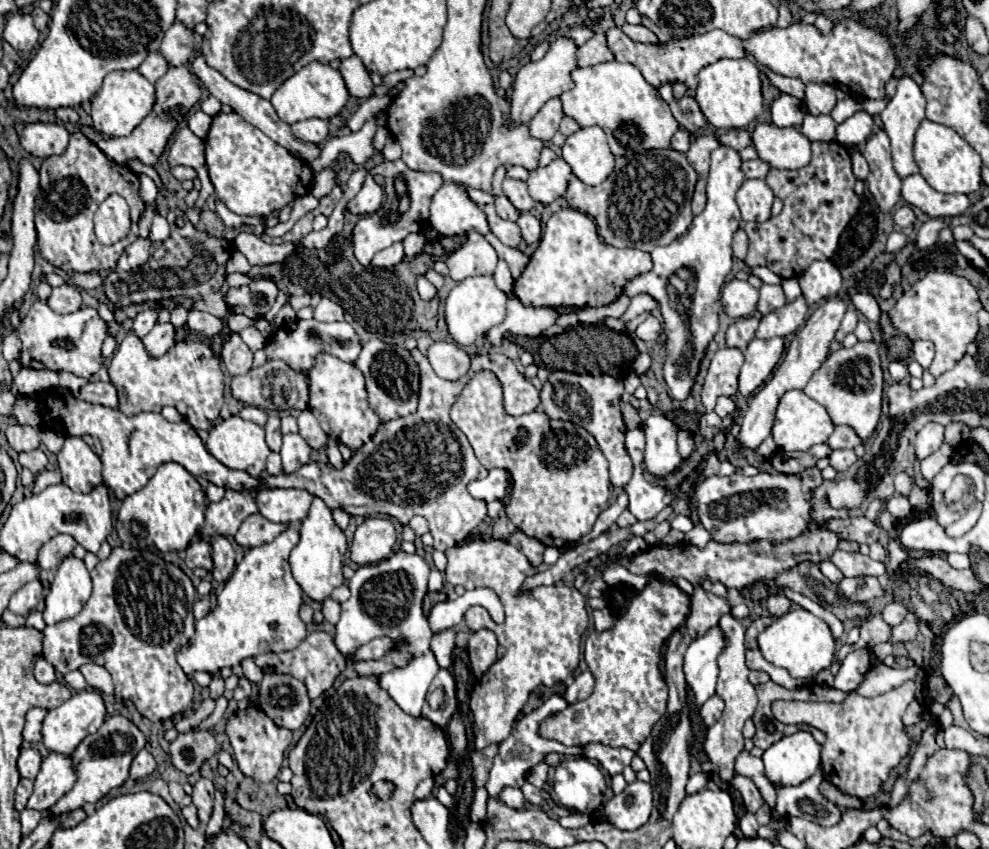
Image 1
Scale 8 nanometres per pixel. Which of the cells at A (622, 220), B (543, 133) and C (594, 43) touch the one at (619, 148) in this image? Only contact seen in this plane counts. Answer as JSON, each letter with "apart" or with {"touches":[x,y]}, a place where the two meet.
{"A":{"touches":[643,151]},"B":{"touches":[562,106]},"C":{"touches":[596,63]}}

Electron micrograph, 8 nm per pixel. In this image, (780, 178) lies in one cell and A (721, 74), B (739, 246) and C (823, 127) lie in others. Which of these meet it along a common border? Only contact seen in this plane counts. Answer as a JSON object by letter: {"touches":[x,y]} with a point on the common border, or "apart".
{"A":"apart","B":{"touches":[747,241]},"C":{"touches":[823,140]}}

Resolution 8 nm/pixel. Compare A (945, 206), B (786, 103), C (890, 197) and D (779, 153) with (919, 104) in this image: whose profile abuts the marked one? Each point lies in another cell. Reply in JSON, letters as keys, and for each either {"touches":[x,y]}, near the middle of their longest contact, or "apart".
{"A":{"touches":[910,175]},"B":"apart","C":{"touches":[891,153]},"D":"apart"}

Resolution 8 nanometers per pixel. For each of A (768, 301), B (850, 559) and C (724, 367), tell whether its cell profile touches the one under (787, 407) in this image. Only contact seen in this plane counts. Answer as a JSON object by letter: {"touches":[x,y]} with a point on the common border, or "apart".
{"A":"apart","B":"apart","C":"apart"}

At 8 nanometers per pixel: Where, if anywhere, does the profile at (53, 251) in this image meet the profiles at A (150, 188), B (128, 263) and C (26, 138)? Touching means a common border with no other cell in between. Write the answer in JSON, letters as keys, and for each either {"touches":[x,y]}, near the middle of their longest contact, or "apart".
{"A":{"touches":[138,189]},"B":{"touches":[123,251]},"C":{"touches":[62,151]}}

